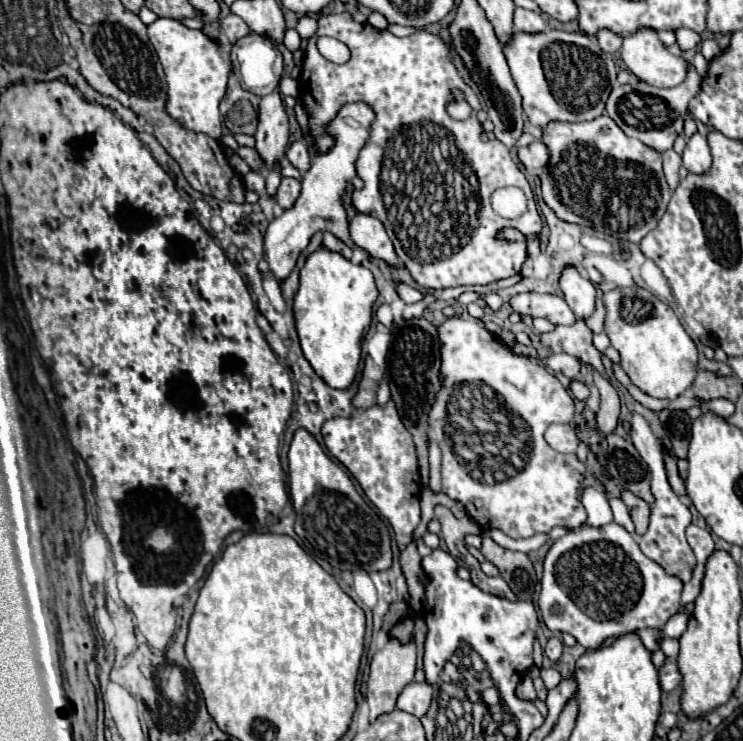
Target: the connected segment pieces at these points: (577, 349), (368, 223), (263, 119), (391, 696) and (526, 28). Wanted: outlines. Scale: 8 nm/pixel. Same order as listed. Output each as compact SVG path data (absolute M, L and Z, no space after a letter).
M582 319L570 327L558 325L552 333L542 333L540 339L552 353L570 353L576 359L592 365L598 373L604 373L602 353L592 345L592 331Z
M356 215L350 223L350 239L356 247L364 249L372 259L382 259L392 267L398 267L398 255L384 225L376 217Z
M278 93L262 97L258 109L258 129L256 129L256 151L266 167L278 165L286 159L286 147L290 137L290 123Z
M390 639L384 645L384 649L372 657L370 679L368 679L368 687L366 687L366 701L370 705L370 723L378 715L390 713L392 709L396 709L396 699L398 699L400 691L414 679L414 671L416 671L416 647L414 647L414 641L410 641L408 645L402 645L400 641Z
M518 7L514 11L514 29L520 33L542 33L548 29L548 25L542 19L542 15Z

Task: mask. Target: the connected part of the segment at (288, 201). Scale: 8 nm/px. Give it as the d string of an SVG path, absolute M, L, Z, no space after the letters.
M282 177L278 193L276 193L276 203L282 209L290 209L296 203L298 195L300 195L300 181L298 179L286 179L286 177Z

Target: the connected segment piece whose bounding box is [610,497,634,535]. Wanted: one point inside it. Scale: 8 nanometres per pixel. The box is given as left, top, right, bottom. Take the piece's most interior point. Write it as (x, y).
(621, 516)

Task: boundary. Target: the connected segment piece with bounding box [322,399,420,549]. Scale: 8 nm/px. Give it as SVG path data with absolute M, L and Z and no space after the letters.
M392 399L384 405L358 409L350 417L332 417L322 427L326 449L336 457L360 483L366 497L376 505L394 529L394 539L400 549L412 541L412 533L420 523L418 499L418 459L412 435L404 427Z

